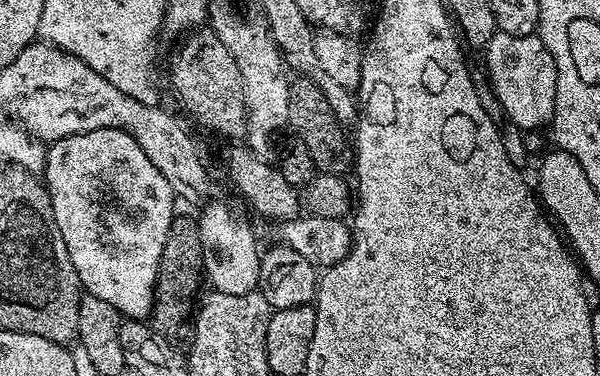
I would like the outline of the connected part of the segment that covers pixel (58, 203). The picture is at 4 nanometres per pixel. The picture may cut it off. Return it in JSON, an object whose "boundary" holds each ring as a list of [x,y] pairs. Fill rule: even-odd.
{"boundary":[[[92,129],[88,133],[69,135],[66,139],[57,139],[49,144],[46,152],[44,182],[46,190],[50,193],[52,213],[60,229],[60,237],[64,237],[64,245],[68,245],[68,257],[72,257],[72,265],[76,269],[78,282],[82,284],[85,294],[100,297],[100,301],[108,301],[108,305],[117,309],[119,316],[126,319],[145,320],[154,305],[154,282],[158,279],[158,266],[160,257],[164,253],[168,229],[176,218],[176,210],[174,211],[176,196],[168,181],[164,181],[164,173],[160,173],[160,169],[156,169],[156,165],[148,161],[148,153],[144,153],[144,149],[140,149],[140,145],[128,133],[120,129]]]}

